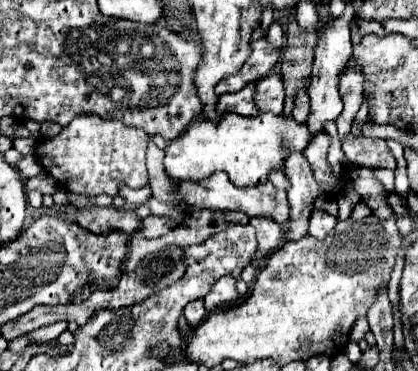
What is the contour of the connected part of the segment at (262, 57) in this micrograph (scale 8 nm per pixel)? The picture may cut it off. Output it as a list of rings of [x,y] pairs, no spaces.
[[[261,38],[253,44],[253,54],[249,56],[249,60],[245,62],[245,66],[241,68],[241,72],[233,78],[223,80],[217,86],[217,94],[225,94],[225,92],[237,92],[243,86],[257,82],[259,78],[263,78],[277,62],[279,62],[279,54],[281,50],[275,48],[269,40]]]

